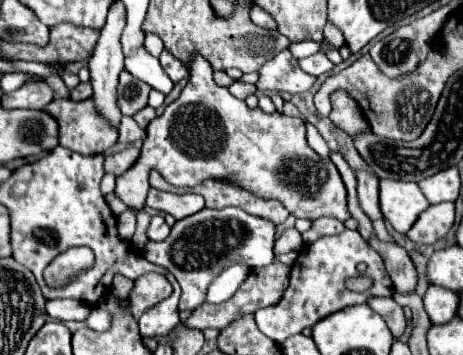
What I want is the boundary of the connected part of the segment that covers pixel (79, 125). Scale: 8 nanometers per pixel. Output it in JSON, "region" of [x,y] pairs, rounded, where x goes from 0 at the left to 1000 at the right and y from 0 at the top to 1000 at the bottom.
{"region":[[[110,282],[93,315],[110,315],[110,327],[127,349],[127,406],[136,417],[149,417],[158,428],[171,428],[179,439],[201,439],[201,434],[222,434],[231,428],[248,400],[253,400],[253,366],[231,361],[231,344],[222,327],[205,315],[201,282],[184,287],[145,287],[145,282]]]}

